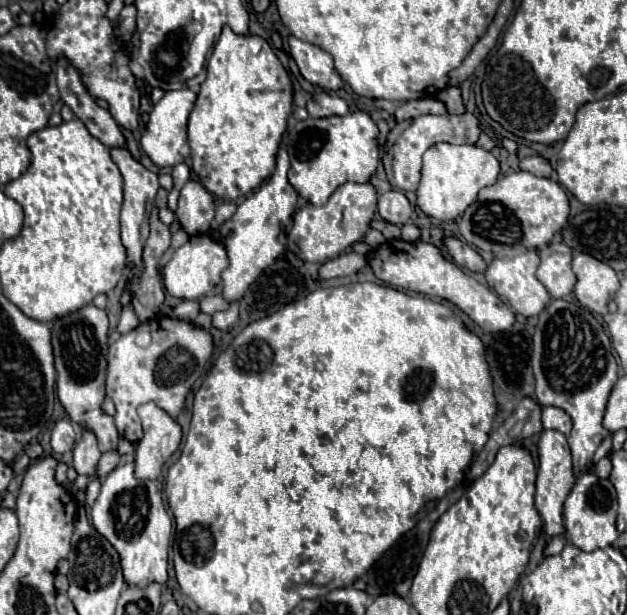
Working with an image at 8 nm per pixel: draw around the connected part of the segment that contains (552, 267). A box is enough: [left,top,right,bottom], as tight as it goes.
[536,243,576,299]

